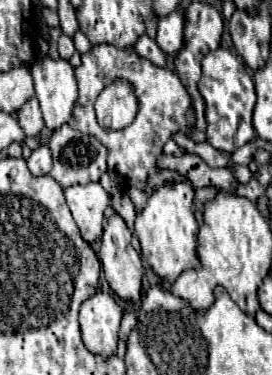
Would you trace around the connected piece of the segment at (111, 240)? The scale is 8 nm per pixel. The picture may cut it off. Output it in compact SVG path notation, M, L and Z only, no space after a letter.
M119 214L107 218L101 236L99 260L111 290L117 296L135 302L141 296L143 264L139 252L135 252L129 244L131 230L127 222Z

